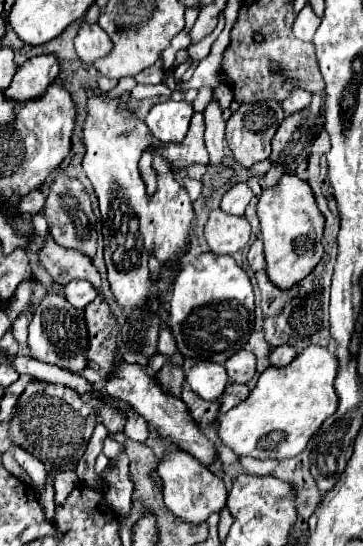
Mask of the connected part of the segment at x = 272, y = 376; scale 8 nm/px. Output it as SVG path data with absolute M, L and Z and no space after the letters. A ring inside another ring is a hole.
M308 345L282 369L268 367L248 399L228 413L218 415L220 441L236 455L250 455L256 459L288 459L302 453L324 419L338 409L338 393L334 389L336 375L338 357L320 345Z

